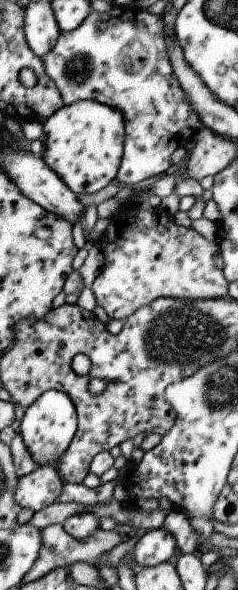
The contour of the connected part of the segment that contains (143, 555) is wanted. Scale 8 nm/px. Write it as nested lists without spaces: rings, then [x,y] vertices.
[[[164,527],[147,531],[135,543],[133,557],[143,567],[151,567],[170,560],[178,553],[178,547],[171,532]]]

